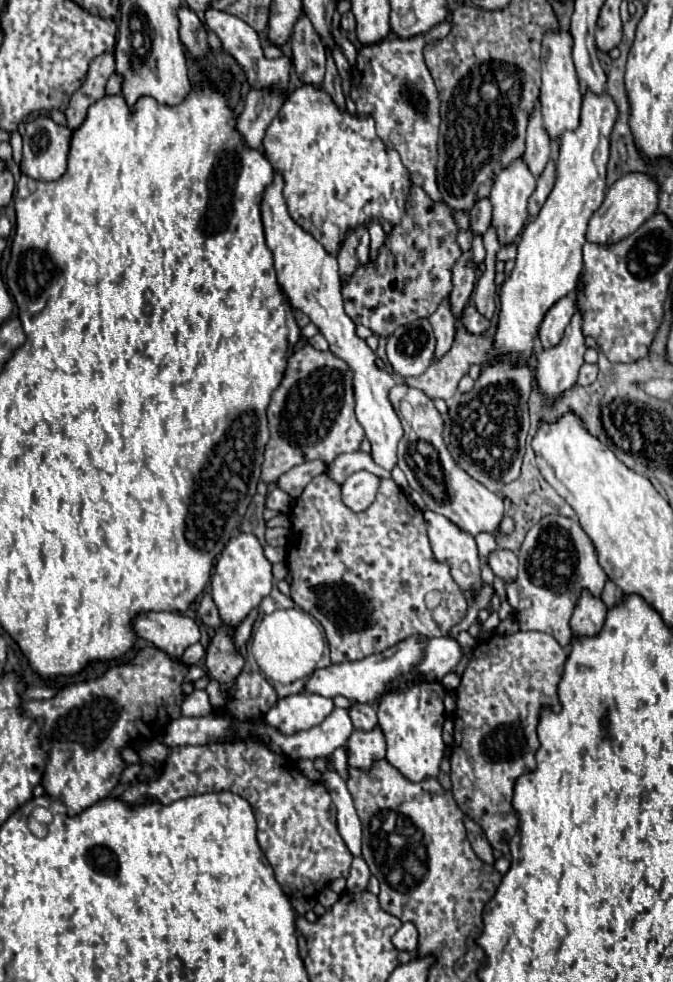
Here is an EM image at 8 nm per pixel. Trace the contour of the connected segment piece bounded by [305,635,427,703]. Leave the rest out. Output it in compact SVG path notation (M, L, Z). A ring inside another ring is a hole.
M413 635L413 637L405 639L405 641L401 641L401 645L395 645L393 649L387 649L387 651L377 653L377 655L371 655L367 659L315 669L311 673L311 677L307 679L307 683L305 683L305 691L307 693L317 693L317 695L323 695L323 697L343 695L349 701L355 699L359 703L369 703L369 701L381 697L381 693L385 689L389 689L395 679L399 679L401 675L411 673L421 663L421 659L425 657L425 643L427 643L425 637Z

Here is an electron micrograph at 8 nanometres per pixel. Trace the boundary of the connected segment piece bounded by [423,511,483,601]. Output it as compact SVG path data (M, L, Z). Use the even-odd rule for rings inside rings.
M423 511L425 523L427 523L427 535L433 547L433 553L439 561L447 561L451 565L451 575L453 579L459 583L459 587L463 589L467 601L473 601L471 589L479 589L481 587L481 571L479 571L479 557L477 557L477 545L475 539L469 537L469 533L465 533L465 529L457 529L457 525L453 525L453 521L449 521L447 517L433 513L433 511Z

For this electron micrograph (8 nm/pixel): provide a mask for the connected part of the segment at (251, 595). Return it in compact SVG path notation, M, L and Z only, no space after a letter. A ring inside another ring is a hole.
M247 533L233 537L223 549L215 565L215 573L211 577L211 597L219 609L221 621L229 627L237 627L249 615L249 611L259 607L261 599L269 595L271 587L273 587L271 563L265 559L263 547L257 541L257 537Z

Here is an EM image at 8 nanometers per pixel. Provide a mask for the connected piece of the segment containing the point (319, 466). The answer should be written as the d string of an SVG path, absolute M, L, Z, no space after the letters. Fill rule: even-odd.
M307 461L305 465L297 465L289 469L289 473L283 473L277 481L277 485L291 495L291 499L297 499L303 491L303 487L317 475L321 475L327 469L323 461Z

